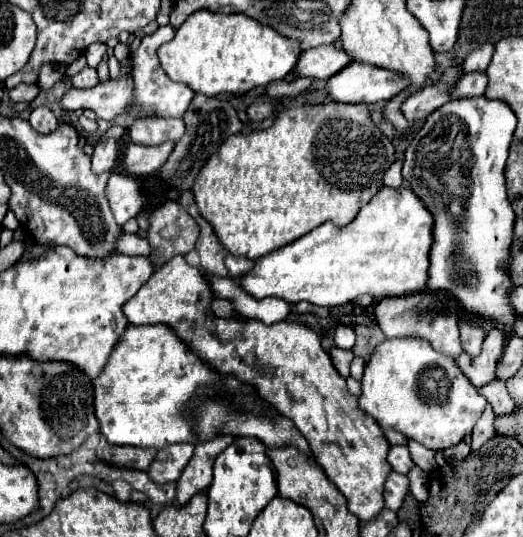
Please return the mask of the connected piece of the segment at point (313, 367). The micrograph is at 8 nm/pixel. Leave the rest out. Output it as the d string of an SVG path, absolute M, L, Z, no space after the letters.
M178 255L156 269L140 291L124 303L124 317L132 325L168 325L220 375L236 375L242 383L252 383L264 401L294 421L326 477L346 497L350 511L360 521L374 519L384 509L384 481L392 471L386 461L390 445L378 423L356 407L358 397L348 393L346 381L322 349L320 337L302 323L264 325L256 319L244 323L218 319L210 315L210 301L212 291L204 273Z

